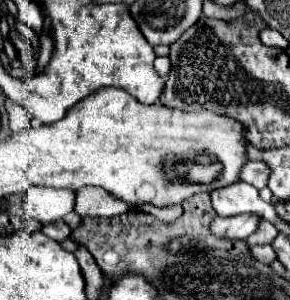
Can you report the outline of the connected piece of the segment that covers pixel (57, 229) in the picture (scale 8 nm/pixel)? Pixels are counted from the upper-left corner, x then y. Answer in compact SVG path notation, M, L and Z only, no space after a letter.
M63 220L46 224L42 227L41 231L46 236L54 239L57 242L63 241L71 234L70 227L68 227L68 225Z

